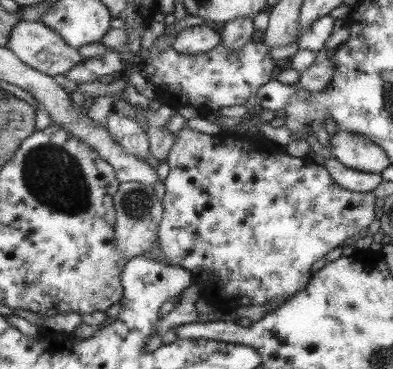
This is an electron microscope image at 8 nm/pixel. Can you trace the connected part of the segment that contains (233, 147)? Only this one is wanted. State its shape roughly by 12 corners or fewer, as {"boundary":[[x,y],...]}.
{"boundary":[[181,125],[157,246],[220,308],[288,300],[375,219],[283,147]]}

